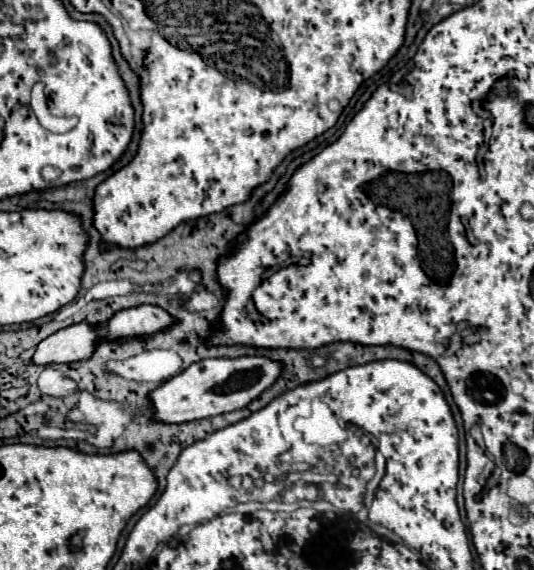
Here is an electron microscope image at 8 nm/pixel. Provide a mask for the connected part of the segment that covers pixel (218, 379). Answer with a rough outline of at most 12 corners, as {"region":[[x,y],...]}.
{"region":[[199,360],[151,392],[155,420],[245,408],[283,366]]}

